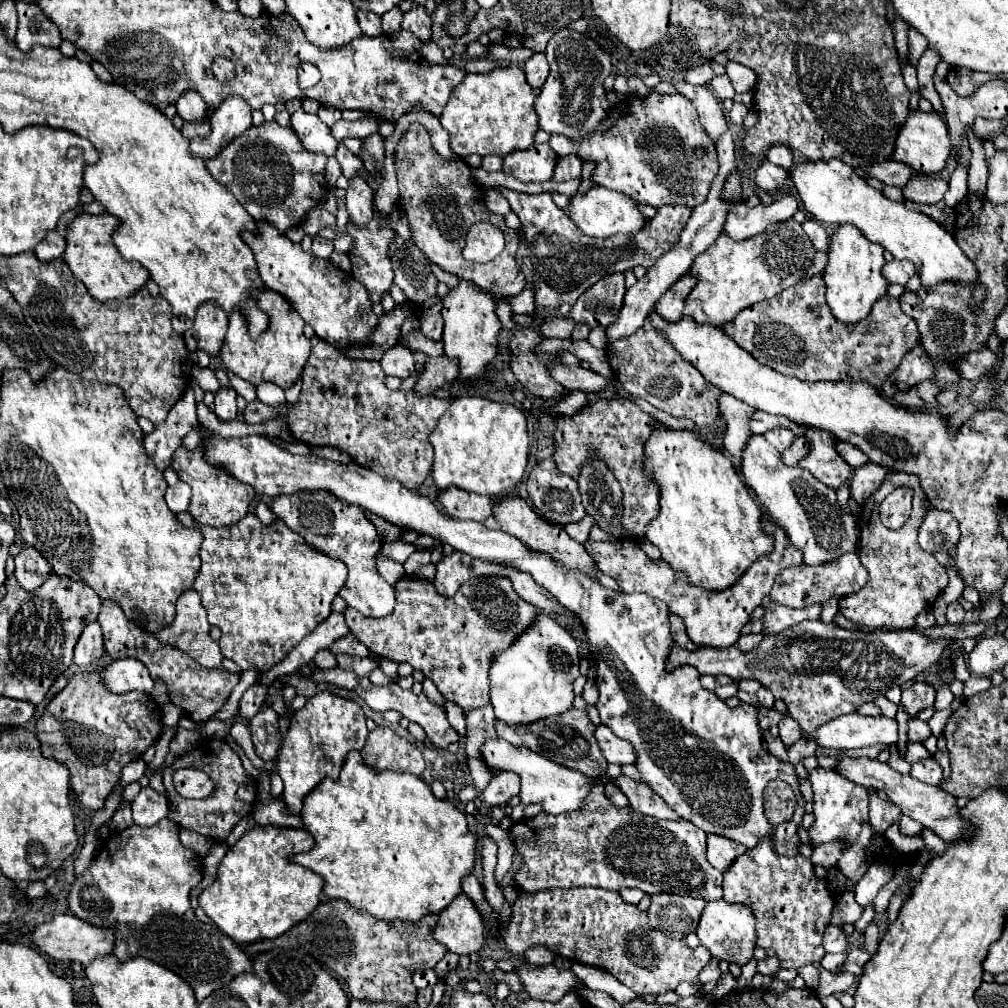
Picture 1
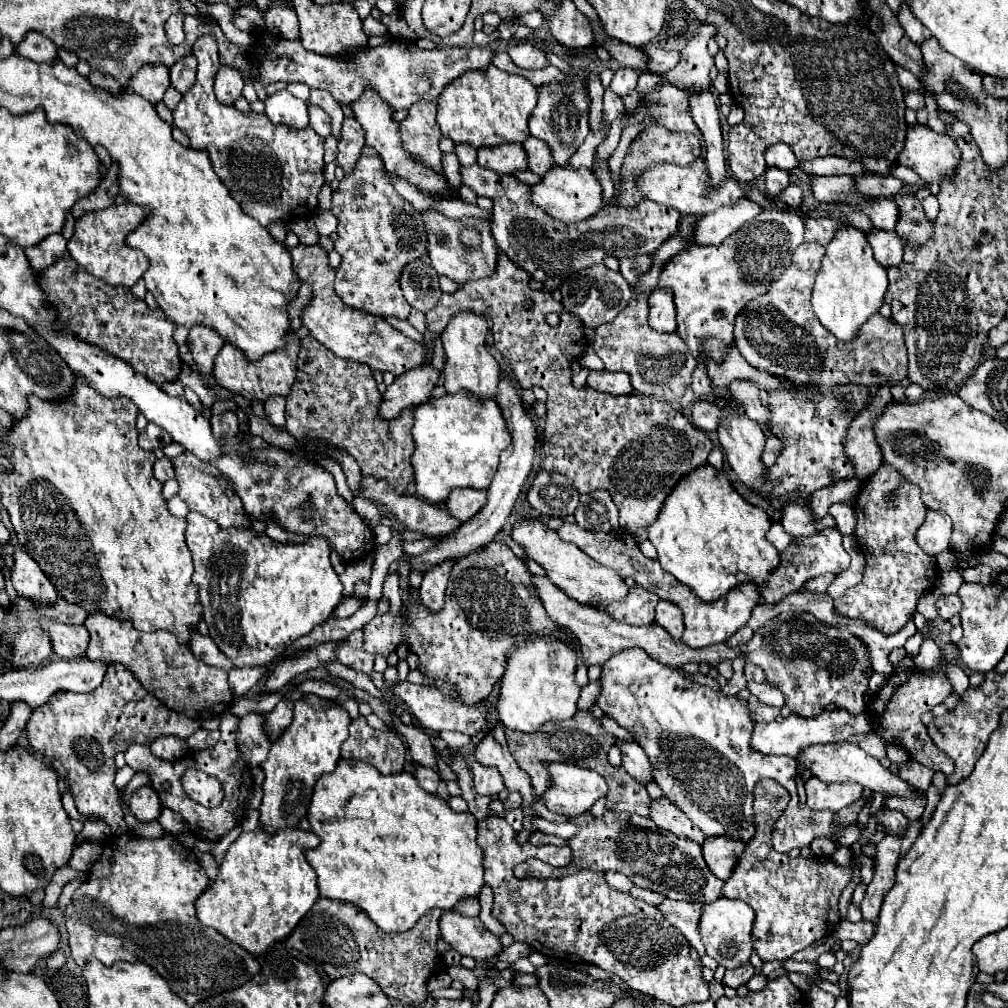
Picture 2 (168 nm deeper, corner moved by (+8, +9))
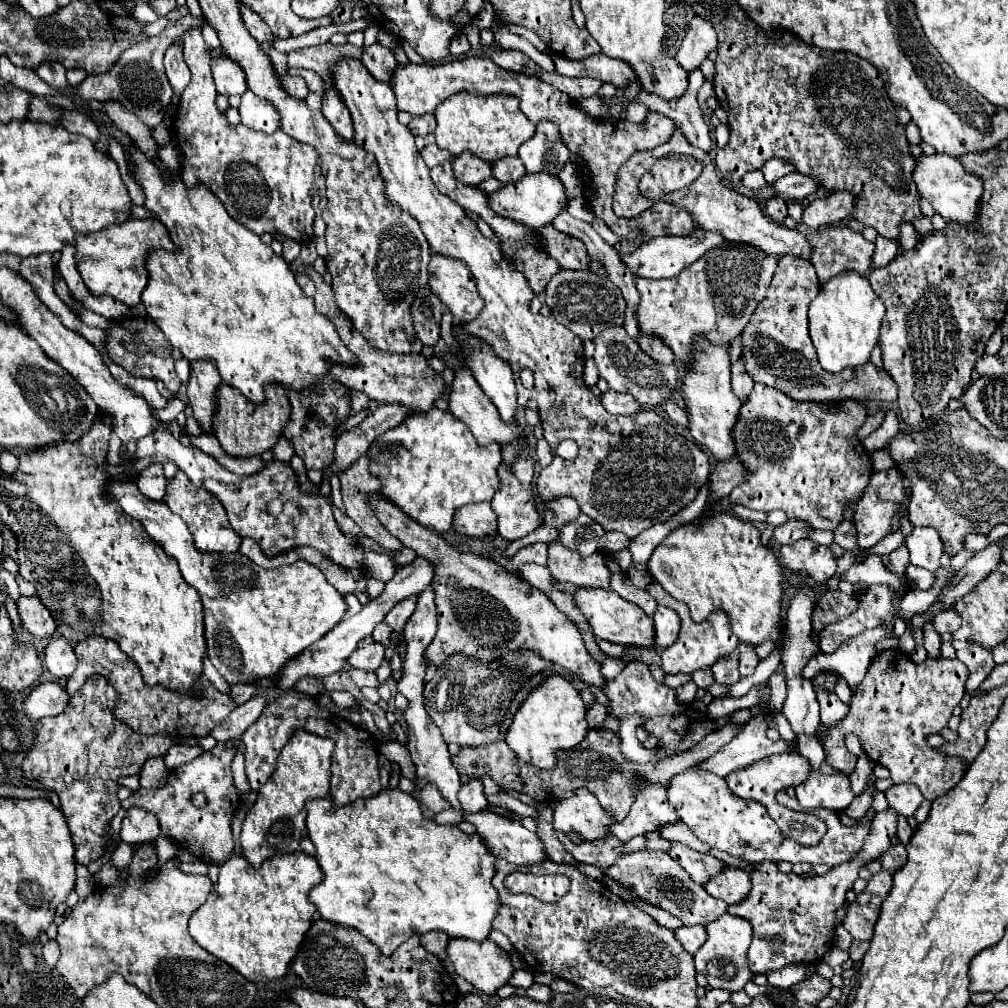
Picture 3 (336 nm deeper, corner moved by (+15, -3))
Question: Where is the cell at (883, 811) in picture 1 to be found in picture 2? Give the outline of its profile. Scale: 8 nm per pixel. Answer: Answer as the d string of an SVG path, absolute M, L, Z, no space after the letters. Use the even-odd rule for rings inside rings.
M884 805L874 813L874 819L876 819L876 823L882 823L888 833L904 833L908 827L908 819L904 817L904 813L886 809Z

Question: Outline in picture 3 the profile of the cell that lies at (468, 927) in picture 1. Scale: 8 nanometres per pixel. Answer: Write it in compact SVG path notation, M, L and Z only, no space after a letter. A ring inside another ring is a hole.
M449 939L447 953L459 977L469 981L483 995L495 995L499 987L507 985L515 973L509 955L491 939L477 943L465 939Z

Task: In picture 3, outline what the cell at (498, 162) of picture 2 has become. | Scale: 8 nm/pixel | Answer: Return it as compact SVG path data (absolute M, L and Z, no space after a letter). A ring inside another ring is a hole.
M473 153L457 155L451 165L453 165L453 173L455 173L457 181L467 183L467 185L477 185L477 183L491 177L491 165L481 161Z

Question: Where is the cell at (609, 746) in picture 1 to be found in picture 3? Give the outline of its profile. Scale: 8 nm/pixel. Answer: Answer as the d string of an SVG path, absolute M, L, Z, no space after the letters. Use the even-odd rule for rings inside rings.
M635 779L633 785L637 787L637 799L625 821L609 829L615 837L627 841L635 835L659 831L665 825L681 823L681 819L667 801L667 791L663 789L663 785L645 785L641 779Z

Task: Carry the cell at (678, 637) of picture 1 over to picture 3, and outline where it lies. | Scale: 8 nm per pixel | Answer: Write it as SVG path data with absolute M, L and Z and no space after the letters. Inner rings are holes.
M659 605L655 615L653 615L653 621L655 621L655 643L657 643L657 647L665 649L665 647L673 645L679 637L679 627L681 627L679 615L673 609Z

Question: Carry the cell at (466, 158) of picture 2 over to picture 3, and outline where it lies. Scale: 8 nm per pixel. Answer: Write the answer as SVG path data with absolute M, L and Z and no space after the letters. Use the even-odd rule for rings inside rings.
M435 143L433 145L425 145L421 149L421 157L423 157L423 161L425 161L427 167L435 167L435 165L441 165L445 161L453 161L453 155L449 151L439 149Z

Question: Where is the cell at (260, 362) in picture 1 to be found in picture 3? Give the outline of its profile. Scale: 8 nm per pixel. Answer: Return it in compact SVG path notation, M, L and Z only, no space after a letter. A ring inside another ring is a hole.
M221 385L217 393L217 413L213 415L215 435L221 441L225 453L233 457L261 455L277 443L289 421L289 415L291 415L291 405L287 399L287 391L281 385L269 385L267 399L265 403L259 405L247 401L247 397L241 391L233 389L231 385Z

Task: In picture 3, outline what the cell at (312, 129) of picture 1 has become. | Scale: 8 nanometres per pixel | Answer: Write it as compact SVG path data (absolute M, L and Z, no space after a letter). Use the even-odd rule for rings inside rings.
M249 89L241 95L239 117L241 117L241 123L245 127L251 127L251 129L263 131L263 133L277 131L279 121L281 121L281 117L275 111L275 107L269 105L269 101L259 99L257 95L253 95Z

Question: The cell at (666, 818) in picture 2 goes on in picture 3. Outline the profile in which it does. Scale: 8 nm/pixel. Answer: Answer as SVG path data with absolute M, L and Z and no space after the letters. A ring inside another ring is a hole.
M673 843L673 847L669 849L669 855L689 873L689 877L697 885L705 885L709 877L715 877L715 873L721 873L727 867L727 863L723 863L721 859L713 855L697 853L683 843Z

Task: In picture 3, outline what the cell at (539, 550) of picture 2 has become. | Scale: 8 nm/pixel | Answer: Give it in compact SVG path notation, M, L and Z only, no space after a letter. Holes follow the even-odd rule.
M577 589L573 595L577 601L577 607L581 613L587 617L593 633L601 639L607 639L611 643L621 643L621 645L637 645L637 649L649 649L657 647L655 645L655 627L653 619L647 617L641 607L621 599L615 591L611 589Z

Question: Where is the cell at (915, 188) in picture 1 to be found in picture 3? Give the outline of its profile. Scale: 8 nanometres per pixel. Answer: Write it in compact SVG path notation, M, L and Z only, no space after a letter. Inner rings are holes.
M835 191L827 197L819 197L811 201L803 211L803 225L809 229L821 229L827 225L835 225L837 221L845 219L853 211L853 195Z

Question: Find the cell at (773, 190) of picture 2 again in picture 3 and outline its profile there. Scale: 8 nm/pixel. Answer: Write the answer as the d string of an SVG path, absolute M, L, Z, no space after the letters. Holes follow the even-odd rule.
M771 197L765 203L765 215L781 225L785 221L785 217L787 217L787 205L785 205L785 201L781 197Z

